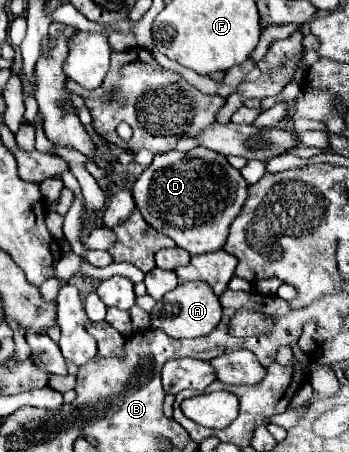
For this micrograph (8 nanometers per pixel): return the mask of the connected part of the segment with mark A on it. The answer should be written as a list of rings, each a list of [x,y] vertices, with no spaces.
[[[206,282],[178,284],[172,292],[164,294],[164,298],[158,300],[150,310],[150,326],[156,330],[164,330],[164,334],[168,334],[170,338],[206,336],[216,328],[220,318],[222,318],[222,304]]]

